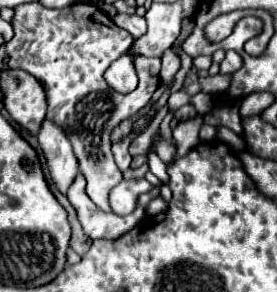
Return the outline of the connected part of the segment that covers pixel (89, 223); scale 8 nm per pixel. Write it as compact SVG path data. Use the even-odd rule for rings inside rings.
M79 171L75 181L71 183L67 195L71 205L77 209L79 221L83 225L83 231L91 237L91 239L115 239L121 237L127 231L127 225L137 225L141 219L144 219L145 207L160 193L162 183L153 188L149 193L141 194L137 200L135 211L127 217L117 217L117 215L107 215L103 213L85 193L85 177ZM115 235L115 237L113 237Z

